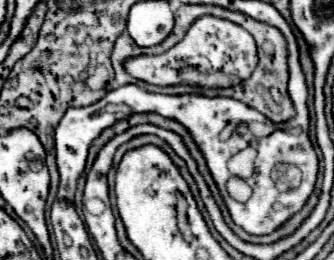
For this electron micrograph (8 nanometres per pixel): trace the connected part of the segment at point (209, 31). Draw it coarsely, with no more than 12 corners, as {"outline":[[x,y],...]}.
{"outline":[[200,16],[158,56],[124,70],[148,84],[182,84],[180,68],[226,72],[256,68],[256,42],[238,24]]}

